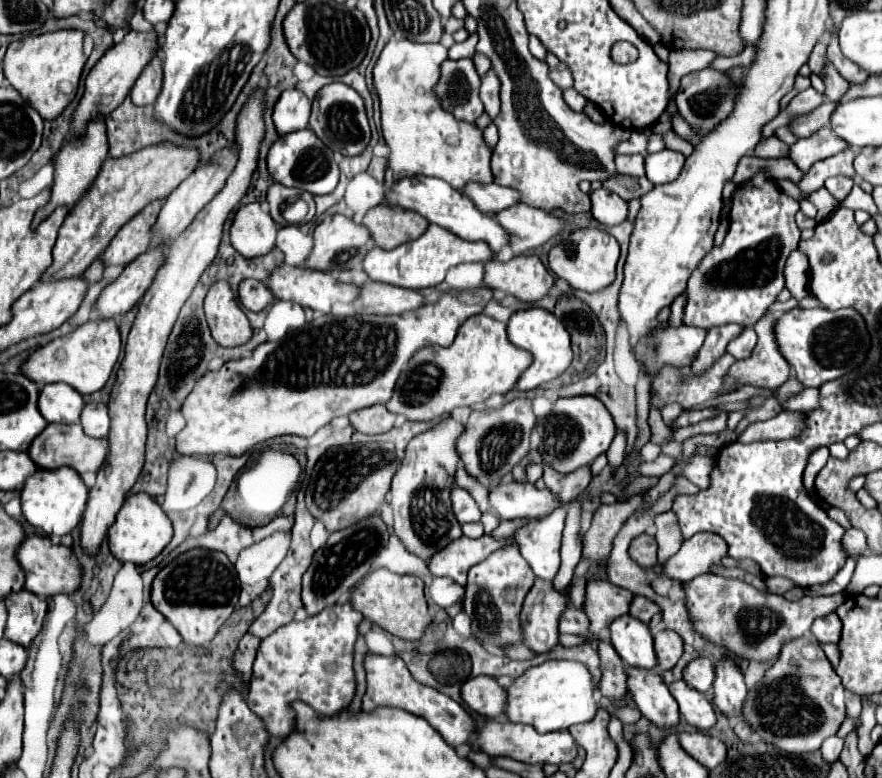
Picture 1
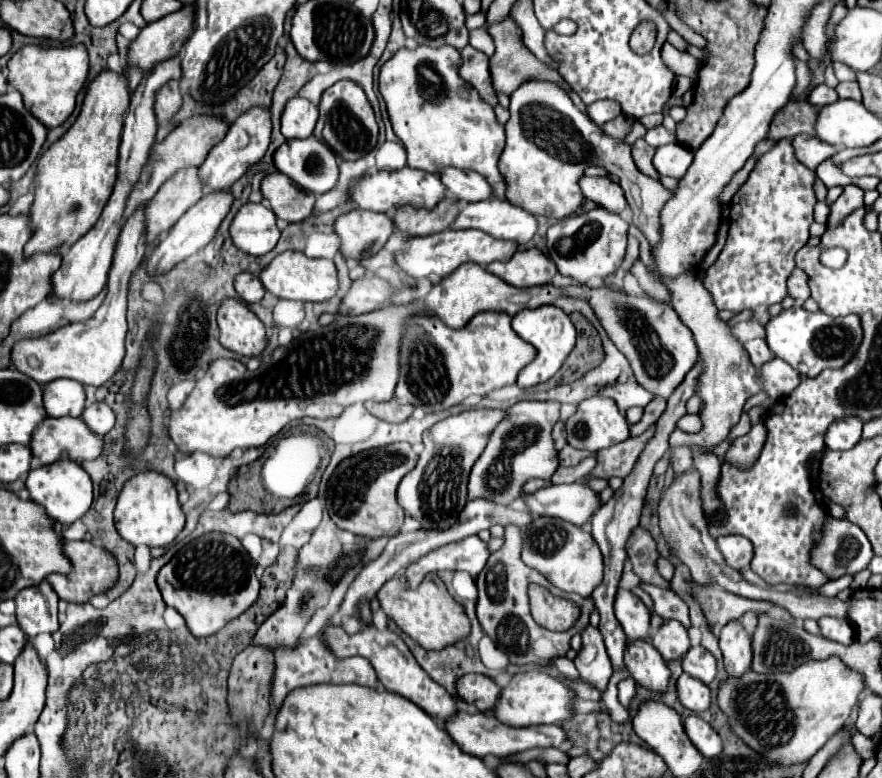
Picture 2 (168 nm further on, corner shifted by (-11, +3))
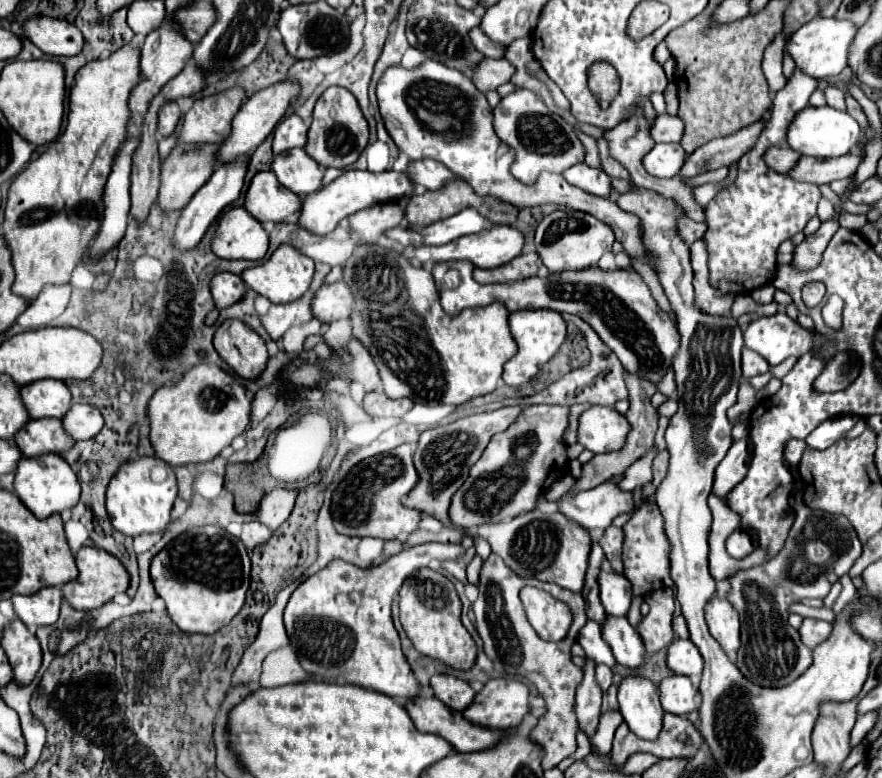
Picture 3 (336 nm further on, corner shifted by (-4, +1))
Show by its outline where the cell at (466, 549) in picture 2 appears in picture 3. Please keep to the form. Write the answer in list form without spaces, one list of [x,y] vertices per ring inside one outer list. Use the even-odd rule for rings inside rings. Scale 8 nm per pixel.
[[[429,542],[429,544],[405,548],[403,552],[389,556],[383,564],[373,566],[373,568],[359,568],[355,564],[335,560],[331,562],[331,566],[325,566],[317,574],[309,576],[303,584],[297,586],[297,590],[291,594],[287,608],[285,608],[285,630],[287,630],[287,636],[291,640],[291,646],[303,670],[319,680],[325,678],[325,680],[335,680],[335,682],[349,682],[349,684],[357,684],[369,690],[383,692],[397,702],[407,702],[415,698],[419,682],[415,680],[401,652],[401,642],[399,642],[397,630],[391,620],[391,602],[393,602],[393,596],[399,592],[401,584],[405,582],[405,578],[411,576],[415,570],[427,566],[433,558],[453,560],[459,556],[463,556],[461,544]]]

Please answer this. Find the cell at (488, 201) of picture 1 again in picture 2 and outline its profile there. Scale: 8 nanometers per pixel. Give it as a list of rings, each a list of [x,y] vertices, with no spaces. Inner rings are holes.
[[[446,168],[442,172],[442,182],[446,184],[448,192],[464,202],[480,202],[494,198],[494,190],[478,172]]]

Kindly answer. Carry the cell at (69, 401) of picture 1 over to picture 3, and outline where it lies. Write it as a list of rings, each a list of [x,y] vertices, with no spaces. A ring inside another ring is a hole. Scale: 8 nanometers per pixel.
[[[43,380],[43,382],[31,382],[31,386],[21,388],[21,398],[27,406],[27,412],[31,418],[63,418],[71,406],[71,392],[69,388],[59,380]]]

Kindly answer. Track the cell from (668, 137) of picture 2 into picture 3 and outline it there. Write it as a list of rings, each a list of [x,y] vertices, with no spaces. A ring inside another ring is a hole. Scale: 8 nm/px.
[[[661,114],[657,116],[651,134],[655,142],[679,142],[683,138],[683,120],[679,116]]]

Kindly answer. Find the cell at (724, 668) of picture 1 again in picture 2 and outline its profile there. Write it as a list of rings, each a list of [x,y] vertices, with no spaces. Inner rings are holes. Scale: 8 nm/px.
[[[730,622],[720,632],[720,650],[724,654],[724,668],[730,678],[744,676],[752,666],[750,636],[738,622]]]

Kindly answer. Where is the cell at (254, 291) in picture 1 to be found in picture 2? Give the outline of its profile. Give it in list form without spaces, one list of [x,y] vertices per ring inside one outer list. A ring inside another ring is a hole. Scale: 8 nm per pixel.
[[[242,272],[242,274],[236,278],[234,288],[236,288],[238,296],[240,296],[244,302],[248,302],[248,304],[262,300],[264,294],[266,294],[260,278],[254,276],[254,274],[250,274],[250,272]]]

